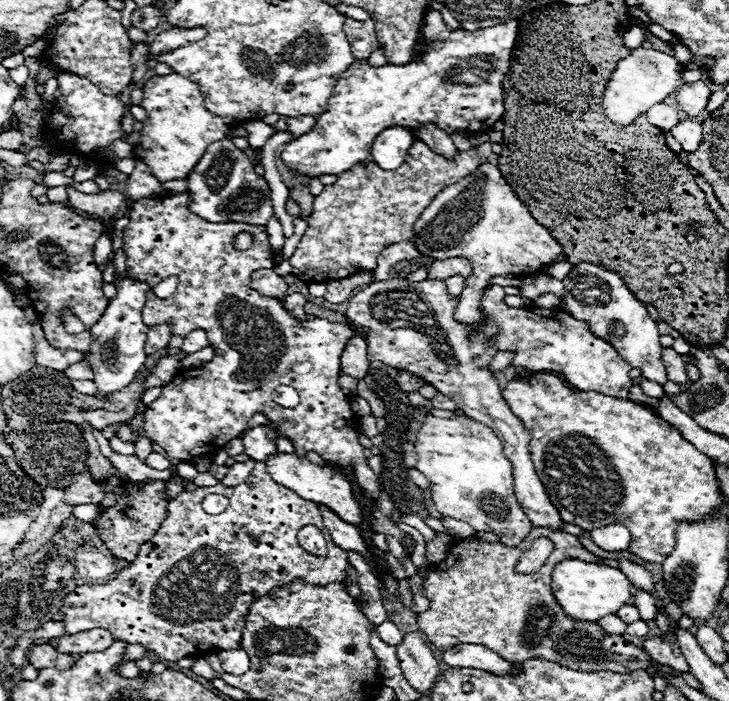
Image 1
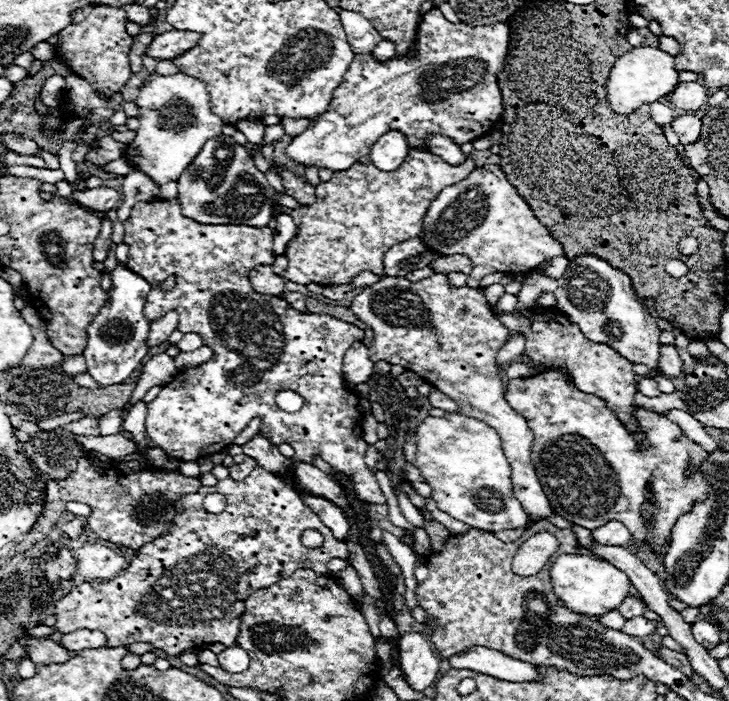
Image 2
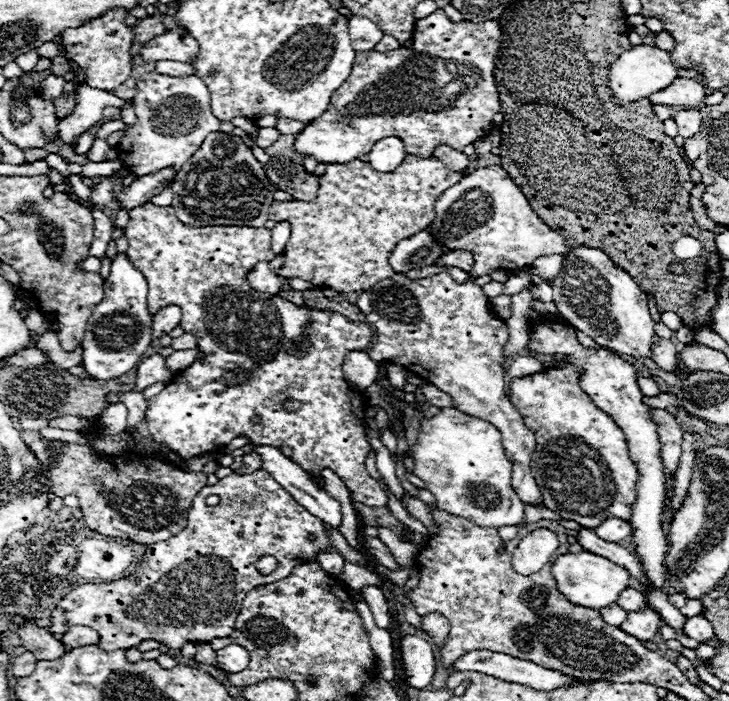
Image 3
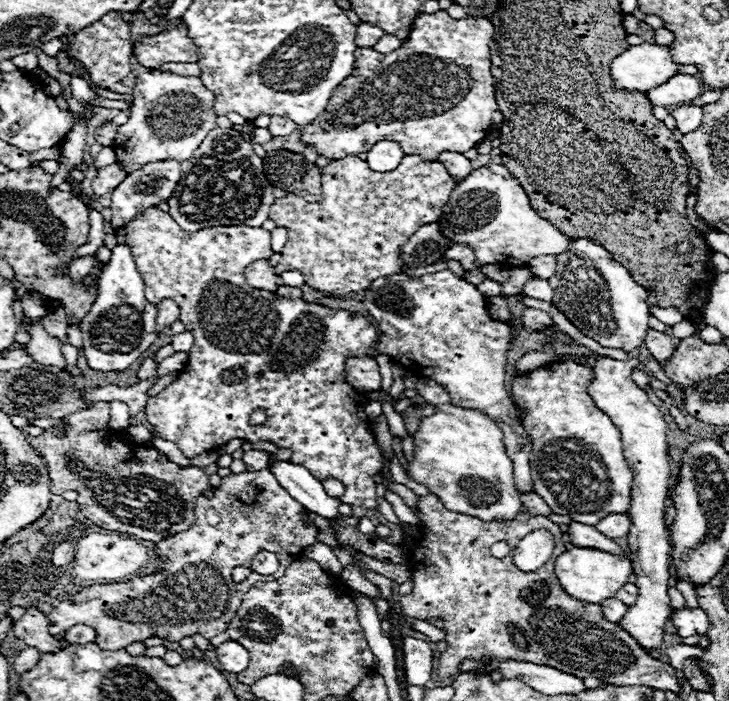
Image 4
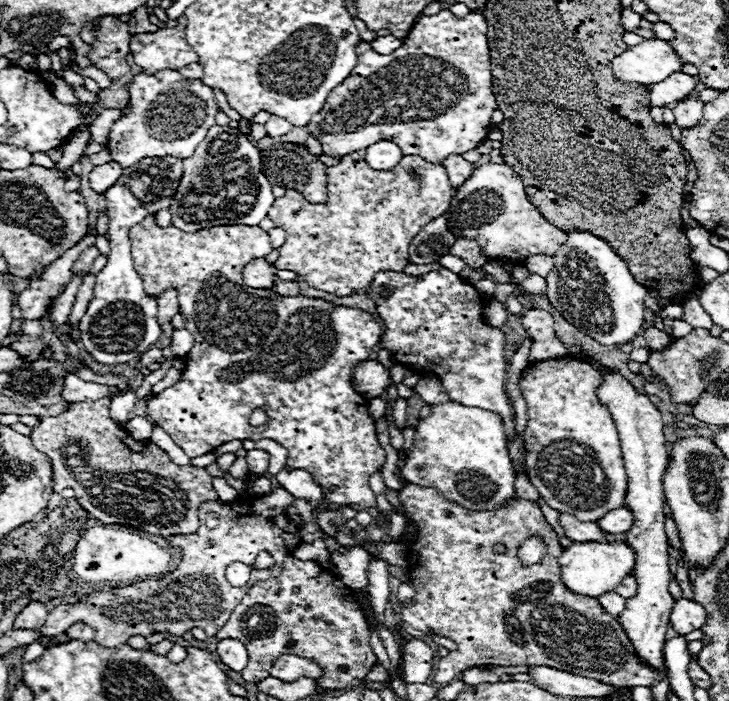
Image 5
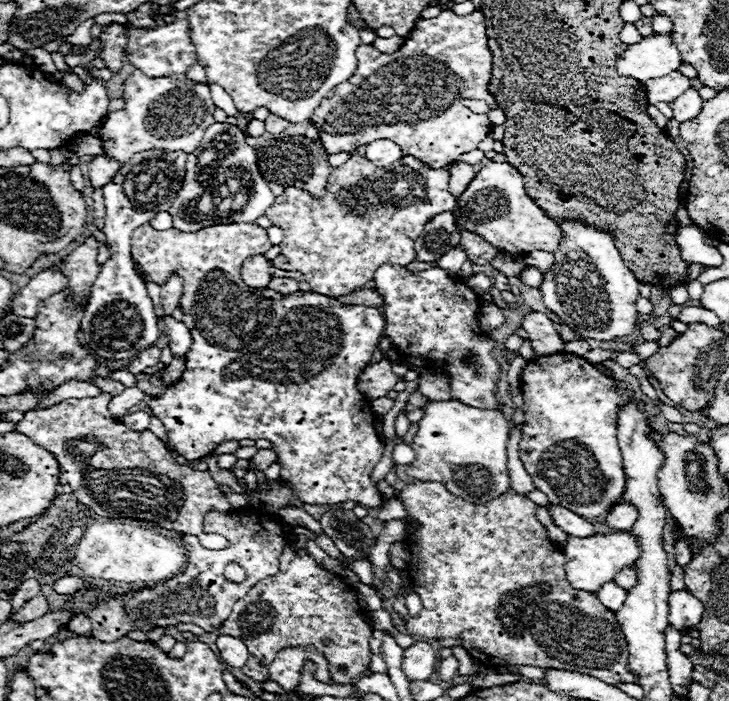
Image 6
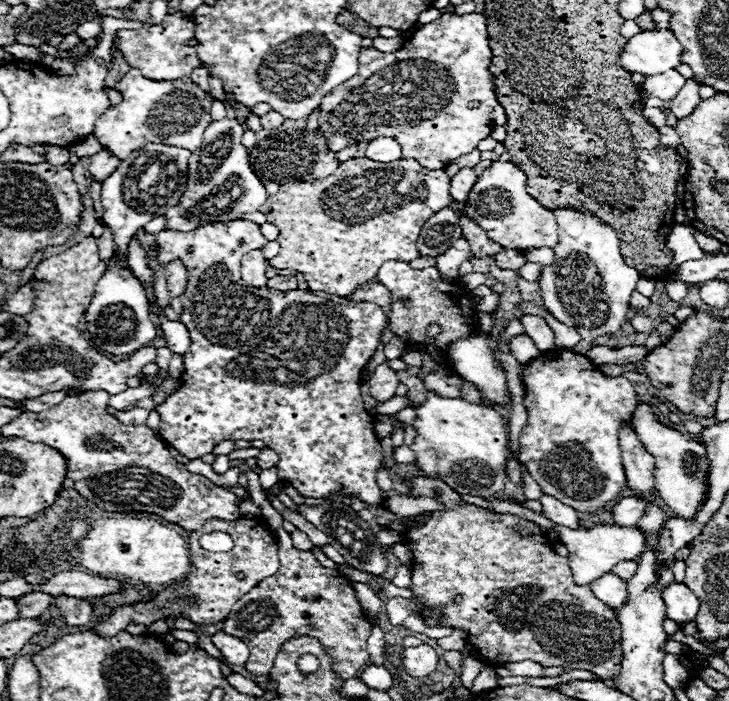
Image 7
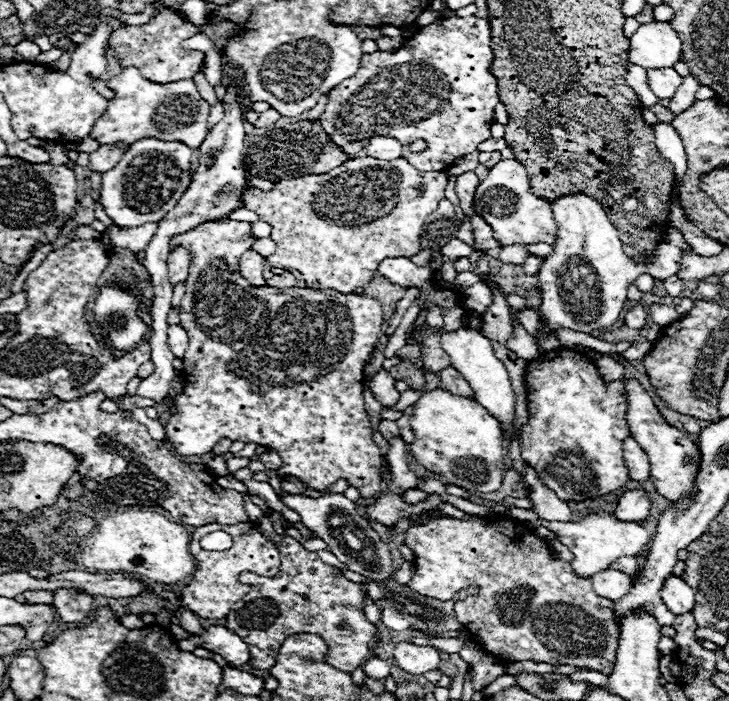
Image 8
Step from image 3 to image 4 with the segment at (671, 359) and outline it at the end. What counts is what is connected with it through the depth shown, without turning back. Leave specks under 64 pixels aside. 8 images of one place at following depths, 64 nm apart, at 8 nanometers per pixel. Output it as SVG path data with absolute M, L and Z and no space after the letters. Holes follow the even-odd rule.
M650 330L650 332L648 332L646 348L650 350L650 354L652 354L660 364L662 364L662 362L666 364L666 362L672 358L672 354L674 354L676 344L672 342L670 336L666 336L666 334L662 334L662 332L656 332L656 330Z

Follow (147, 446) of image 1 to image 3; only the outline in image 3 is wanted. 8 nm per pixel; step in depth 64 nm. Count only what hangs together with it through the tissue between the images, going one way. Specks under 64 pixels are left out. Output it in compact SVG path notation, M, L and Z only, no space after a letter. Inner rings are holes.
M132 390L120 398L110 394L110 400L126 404L126 408L128 408L128 430L136 430L136 426L144 420L144 412L146 412L146 400L142 398L142 392Z

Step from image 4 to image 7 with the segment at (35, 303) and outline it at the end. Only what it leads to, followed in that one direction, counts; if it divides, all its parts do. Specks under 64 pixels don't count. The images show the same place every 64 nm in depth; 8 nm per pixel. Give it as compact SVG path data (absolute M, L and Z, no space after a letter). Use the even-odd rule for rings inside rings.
M30 280L16 294L12 294L6 300L6 304L2 306L4 312L12 312L12 314L18 314L18 316L30 314L32 308L34 308L34 280Z

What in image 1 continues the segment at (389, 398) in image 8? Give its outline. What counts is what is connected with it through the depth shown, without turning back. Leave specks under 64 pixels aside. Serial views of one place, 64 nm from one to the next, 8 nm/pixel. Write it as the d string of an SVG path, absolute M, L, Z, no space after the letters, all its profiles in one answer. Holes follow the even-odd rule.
M356 334L352 336L346 346L344 346L344 352L340 356L340 366L342 366L342 372L352 376L352 378L364 378L366 372L368 372L368 358L366 358L366 340Z

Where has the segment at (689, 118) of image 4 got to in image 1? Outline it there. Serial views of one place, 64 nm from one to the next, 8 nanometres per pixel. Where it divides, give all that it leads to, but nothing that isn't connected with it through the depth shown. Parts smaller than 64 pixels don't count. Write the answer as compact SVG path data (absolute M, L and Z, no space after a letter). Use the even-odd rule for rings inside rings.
M682 120L678 126L674 126L672 136L680 142L684 152L694 152L702 144L702 126L694 120Z

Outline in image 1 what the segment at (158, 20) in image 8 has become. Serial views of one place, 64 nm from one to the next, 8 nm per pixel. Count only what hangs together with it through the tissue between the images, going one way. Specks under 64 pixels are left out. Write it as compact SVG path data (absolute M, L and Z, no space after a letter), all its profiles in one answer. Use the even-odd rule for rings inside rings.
M200 26L198 28L170 28L170 30L160 32L154 38L154 42L150 44L150 52L162 54L162 52L168 52L168 50L174 50L180 46L194 44L194 42L202 40L204 36L206 36L206 30Z

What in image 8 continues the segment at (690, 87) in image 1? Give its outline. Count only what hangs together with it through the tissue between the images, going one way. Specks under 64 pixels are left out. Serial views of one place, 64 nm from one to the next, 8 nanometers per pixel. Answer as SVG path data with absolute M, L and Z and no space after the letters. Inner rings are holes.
M648 70L648 88L658 96L658 98L672 98L674 92L680 88L682 76L674 70Z

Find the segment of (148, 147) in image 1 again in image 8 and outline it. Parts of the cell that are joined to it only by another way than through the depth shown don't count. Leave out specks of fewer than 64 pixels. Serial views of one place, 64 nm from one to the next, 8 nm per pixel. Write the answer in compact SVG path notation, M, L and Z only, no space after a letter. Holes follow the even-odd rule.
M124 68L124 72L112 80L108 86L116 92L116 98L108 102L108 110L96 120L90 134L98 144L124 144L130 148L142 138L156 138L166 142L182 142L196 150L208 132L208 112L210 104L202 100L194 82L180 80L168 84L152 84L136 68Z

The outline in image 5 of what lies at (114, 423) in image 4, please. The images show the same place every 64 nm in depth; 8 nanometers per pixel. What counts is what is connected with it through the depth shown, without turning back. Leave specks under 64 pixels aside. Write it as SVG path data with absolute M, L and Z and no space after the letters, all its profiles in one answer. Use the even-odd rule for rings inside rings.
M134 392L112 398L112 404L110 404L110 414L112 414L112 420L114 420L116 424L124 426L124 424L130 420L130 412L132 412L134 404L136 404L136 396L134 396Z

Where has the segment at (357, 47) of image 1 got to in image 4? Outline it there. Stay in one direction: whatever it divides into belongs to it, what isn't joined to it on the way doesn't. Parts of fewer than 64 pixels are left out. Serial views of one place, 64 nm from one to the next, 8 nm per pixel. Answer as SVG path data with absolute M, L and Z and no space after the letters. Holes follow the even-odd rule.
M360 22L356 26L356 46L358 48L372 48L382 36L384 32L378 26L372 26L368 22Z

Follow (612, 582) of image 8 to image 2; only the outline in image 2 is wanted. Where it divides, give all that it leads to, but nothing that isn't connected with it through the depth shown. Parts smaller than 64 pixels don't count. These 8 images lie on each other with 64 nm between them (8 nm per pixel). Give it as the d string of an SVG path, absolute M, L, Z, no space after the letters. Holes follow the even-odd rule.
M612 610L612 612L608 612L608 614L602 614L598 620L600 620L604 626L612 628L612 630L622 630L622 626L624 626L624 622L626 622L626 618L624 618L618 610Z

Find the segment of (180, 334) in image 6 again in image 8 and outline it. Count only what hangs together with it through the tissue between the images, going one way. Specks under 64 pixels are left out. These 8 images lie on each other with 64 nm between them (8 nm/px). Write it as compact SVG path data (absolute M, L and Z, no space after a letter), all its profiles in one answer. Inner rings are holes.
M148 222L144 226L138 226L138 228L132 228L132 230L120 230L118 226L110 226L108 228L108 234L114 242L114 246L120 246L120 248L128 248L134 252L136 260L138 260L138 254L148 246L150 238L154 236L154 230L158 228L158 222ZM170 324L168 326L168 346L176 358L182 358L186 348L188 348L188 332L180 324Z

